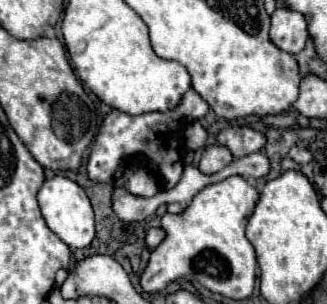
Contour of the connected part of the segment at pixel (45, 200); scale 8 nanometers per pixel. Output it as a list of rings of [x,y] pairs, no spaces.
[[[53,176],[47,178],[37,194],[39,200],[39,208],[43,212],[43,218],[47,222],[47,226],[69,246],[69,248],[85,248],[93,242],[95,238],[95,218],[93,218],[93,210],[89,204],[89,198],[85,194],[85,190],[69,180],[67,176]]]

